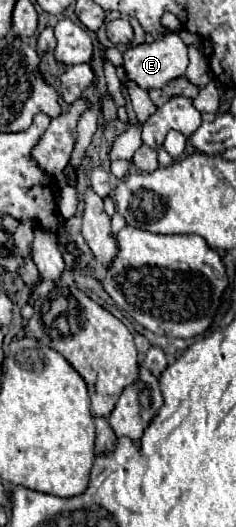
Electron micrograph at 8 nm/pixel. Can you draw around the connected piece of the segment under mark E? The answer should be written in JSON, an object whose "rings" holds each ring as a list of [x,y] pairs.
{"rings":[[[169,33],[159,41],[153,41],[151,45],[143,43],[137,47],[131,47],[123,53],[123,73],[129,81],[135,81],[141,89],[151,91],[151,89],[161,89],[173,79],[185,77],[187,69],[187,45],[179,39],[179,35]]]}

